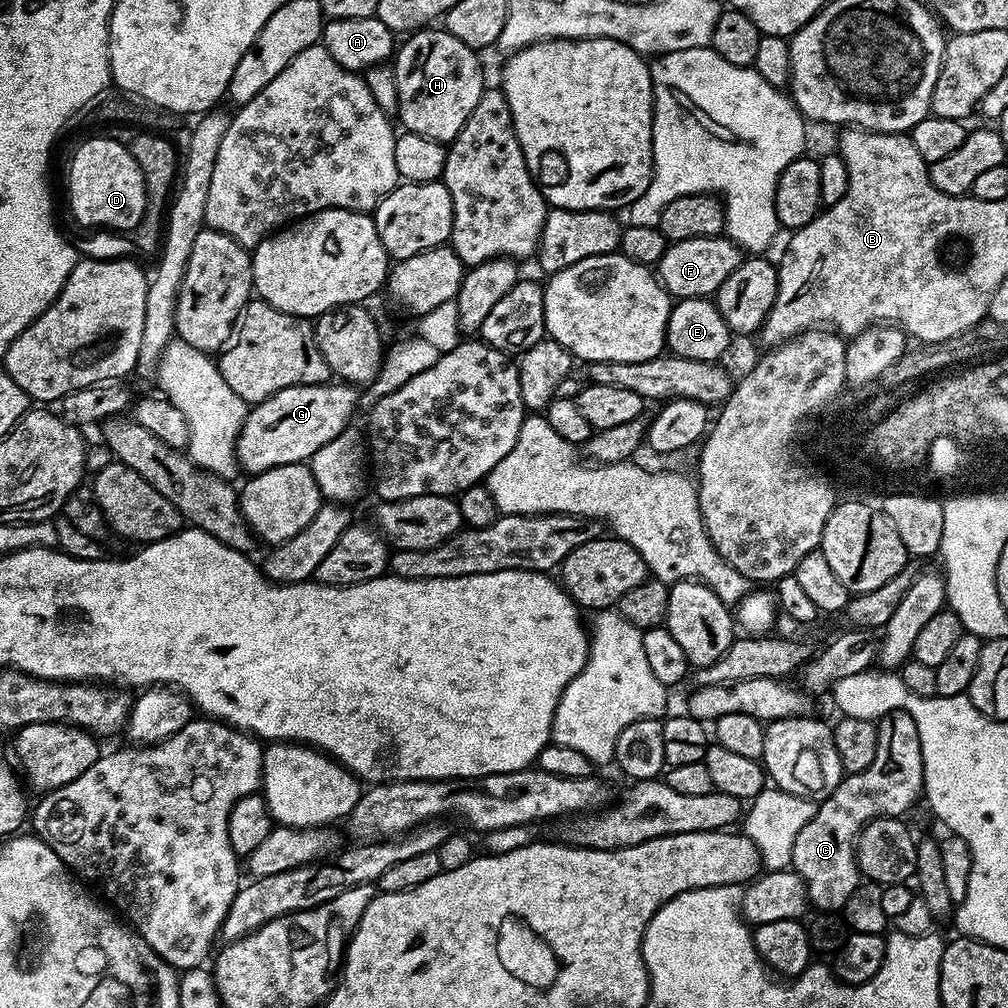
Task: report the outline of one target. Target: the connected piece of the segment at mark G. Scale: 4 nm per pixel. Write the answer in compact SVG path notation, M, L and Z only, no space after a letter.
M347 382L299 384L278 390L255 405L236 439L236 462L248 474L283 464L303 464L353 423L357 389Z

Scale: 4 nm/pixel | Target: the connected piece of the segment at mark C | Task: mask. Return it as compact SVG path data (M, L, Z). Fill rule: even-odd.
M894 710L890 714L880 717L878 721L880 733L878 734L878 750L874 753L874 762L870 766L866 766L866 770L861 772L847 773L841 779L840 784L834 791L827 793L819 801L814 818L810 818L810 822L806 822L806 826L802 826L802 831L799 832L798 838L794 838L794 850L792 851L792 863L790 865L793 872L796 872L806 882L806 890L808 891L808 899L813 909L820 912L831 912L833 914L839 913L844 907L846 898L850 898L850 894L854 894L854 890L862 883L860 868L856 864L856 838L860 832L872 820L876 820L879 816L898 816L903 817L904 812L908 812L916 804L916 799L921 799L924 791L924 763L922 762L922 742L918 738L918 726L914 722L914 718L910 718L908 712L902 710Z

